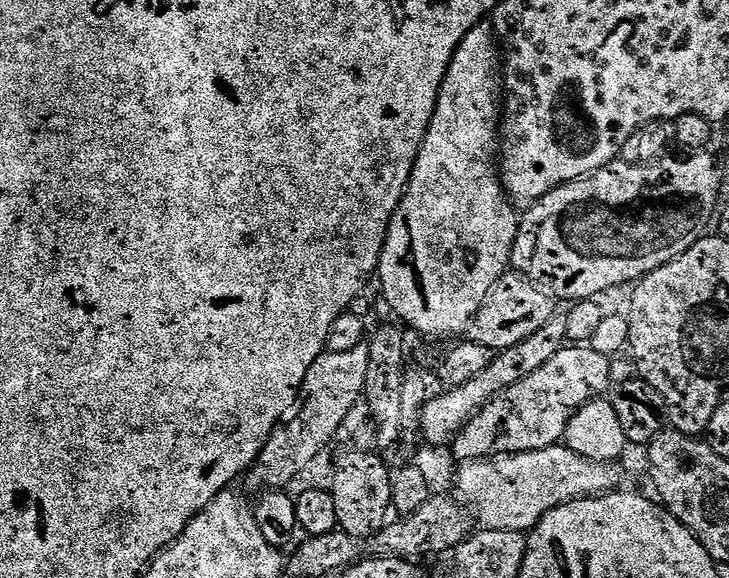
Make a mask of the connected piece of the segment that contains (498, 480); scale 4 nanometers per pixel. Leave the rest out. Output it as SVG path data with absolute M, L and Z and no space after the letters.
M557 446L555 448L547 448L546 450L513 452L506 456L490 456L487 460L469 460L461 463L458 471L455 473L454 488L455 491L460 491L460 493L458 493L459 499L463 501L465 505L470 506L480 528L489 528L490 530L514 530L515 532L527 534L535 528L536 523L538 523L550 510L554 510L558 506L568 504L571 500L583 500L585 496L603 496L605 492L617 491L617 489L621 487L620 466L621 465L616 462L610 464L607 464L606 462L594 462L590 458L582 458L582 454L574 454L574 450L570 450L567 446Z

